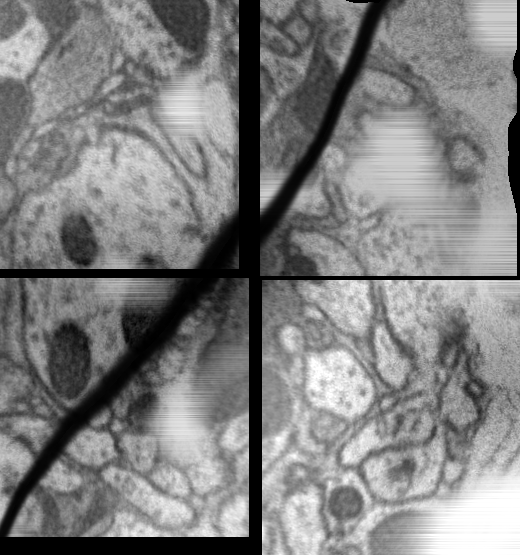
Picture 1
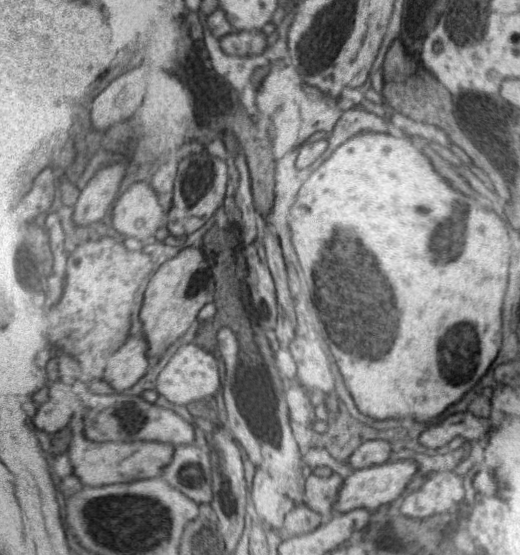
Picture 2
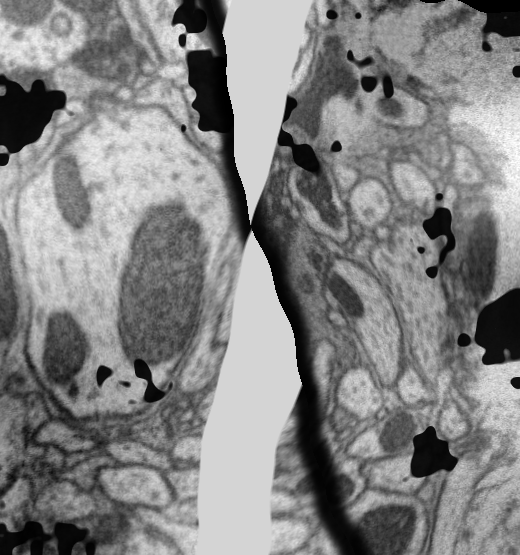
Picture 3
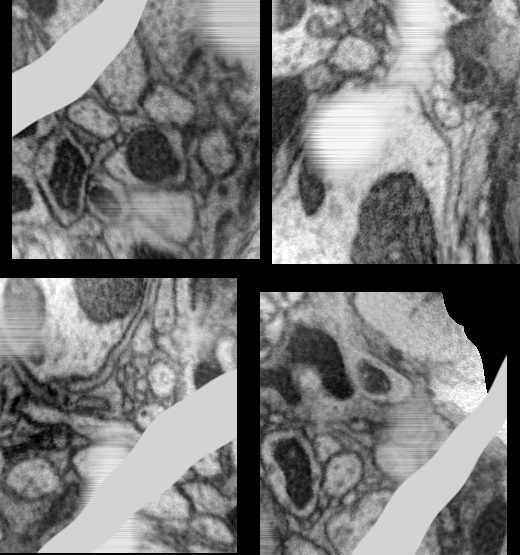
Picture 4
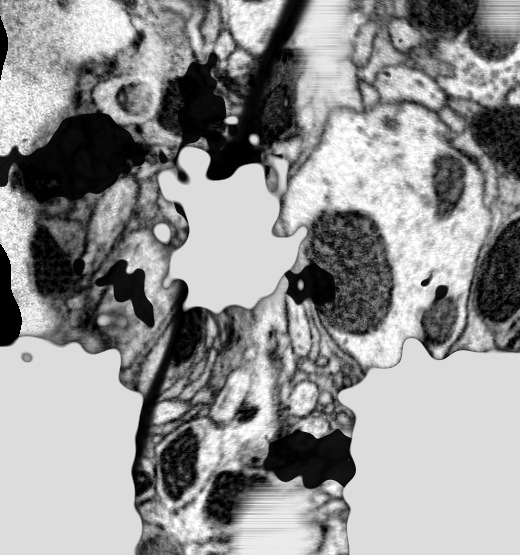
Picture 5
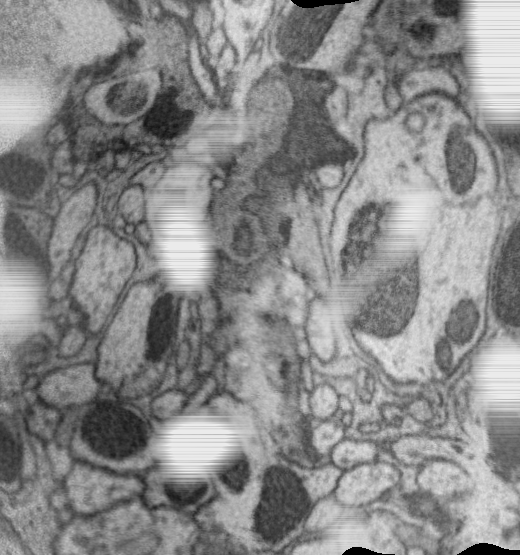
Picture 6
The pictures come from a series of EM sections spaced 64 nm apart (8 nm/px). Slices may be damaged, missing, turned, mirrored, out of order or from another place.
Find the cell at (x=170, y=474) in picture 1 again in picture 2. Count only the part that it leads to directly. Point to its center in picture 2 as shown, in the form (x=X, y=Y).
(x=301, y=520)

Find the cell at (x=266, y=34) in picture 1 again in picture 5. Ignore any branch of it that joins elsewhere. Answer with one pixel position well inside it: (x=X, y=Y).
(x=240, y=62)

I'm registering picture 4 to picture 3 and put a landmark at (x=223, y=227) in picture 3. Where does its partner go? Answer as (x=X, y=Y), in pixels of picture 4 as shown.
(x=442, y=197)

